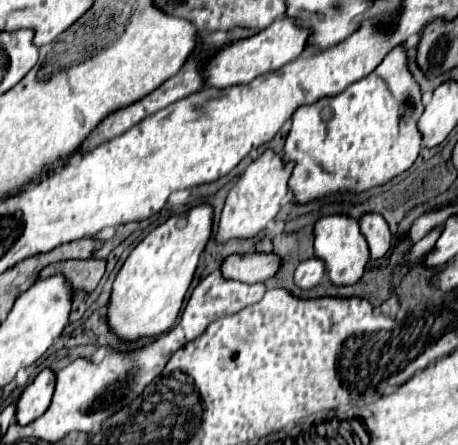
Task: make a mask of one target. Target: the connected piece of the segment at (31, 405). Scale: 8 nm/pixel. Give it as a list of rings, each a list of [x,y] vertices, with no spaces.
[[[46,368],[34,378],[32,384],[26,386],[26,390],[16,402],[16,424],[26,426],[48,410],[54,394],[54,382],[56,382],[54,372]]]

